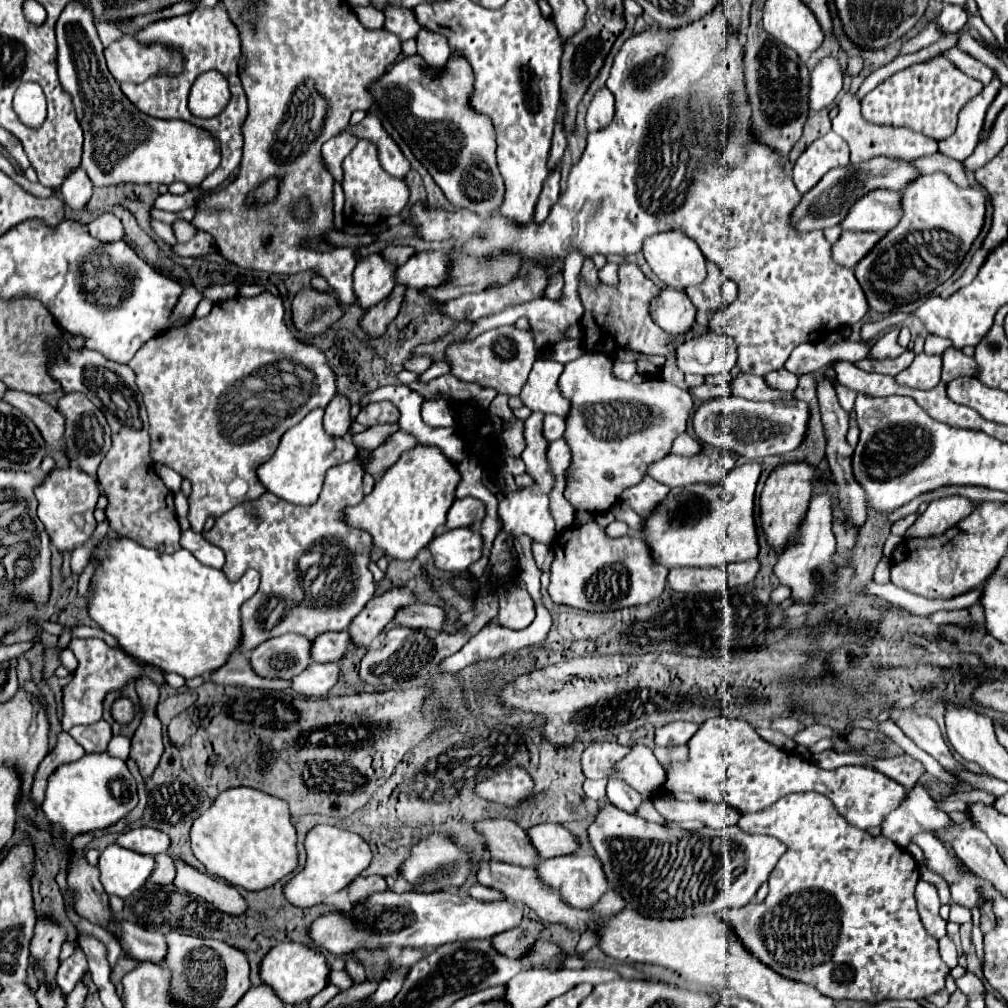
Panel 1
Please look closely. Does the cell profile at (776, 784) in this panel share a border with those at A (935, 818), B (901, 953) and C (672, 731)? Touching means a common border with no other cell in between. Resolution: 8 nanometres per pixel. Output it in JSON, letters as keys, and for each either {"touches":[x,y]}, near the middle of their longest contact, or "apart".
{"A":{"touches":[896,808]},"B":{"touches":[816,793]},"C":{"touches":[692,734]}}

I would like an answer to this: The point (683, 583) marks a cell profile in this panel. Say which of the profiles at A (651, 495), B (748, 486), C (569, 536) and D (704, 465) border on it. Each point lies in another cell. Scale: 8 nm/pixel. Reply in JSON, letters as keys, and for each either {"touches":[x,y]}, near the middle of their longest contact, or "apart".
{"A":"apart","B":{"touches":[689,567]},"C":{"touches":[666,578]},"D":"apart"}

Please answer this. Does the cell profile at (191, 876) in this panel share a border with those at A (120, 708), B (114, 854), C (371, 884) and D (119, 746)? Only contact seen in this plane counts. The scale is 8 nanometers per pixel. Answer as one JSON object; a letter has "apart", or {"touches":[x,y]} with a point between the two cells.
{"A":"apart","B":"apart","C":"apart","D":"apart"}

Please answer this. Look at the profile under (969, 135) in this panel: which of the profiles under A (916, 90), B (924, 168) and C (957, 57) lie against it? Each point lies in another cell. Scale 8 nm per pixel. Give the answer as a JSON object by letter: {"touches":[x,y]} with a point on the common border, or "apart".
{"A":{"touches":[958,114]},"B":{"touches":[948,155]},"C":{"touches":[990,80]}}

